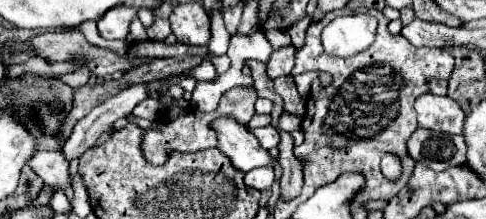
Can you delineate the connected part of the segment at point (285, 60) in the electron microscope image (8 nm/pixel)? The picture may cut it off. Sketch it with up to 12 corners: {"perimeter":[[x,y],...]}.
{"perimeter":[[295,47],[277,49],[267,61],[267,75],[277,79],[293,69]]}

